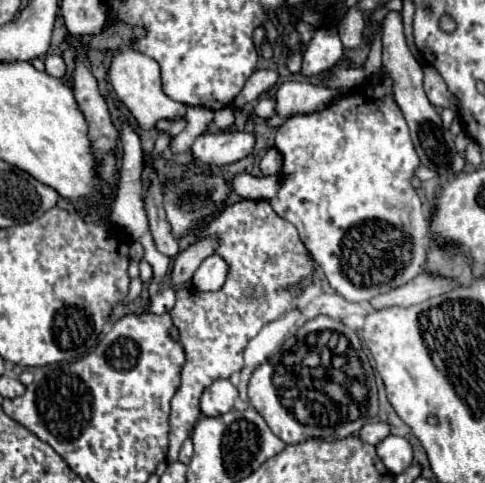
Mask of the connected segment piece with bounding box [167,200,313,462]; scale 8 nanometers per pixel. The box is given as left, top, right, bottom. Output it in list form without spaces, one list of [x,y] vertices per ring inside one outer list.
[[[239,200],[235,204],[225,204],[197,232],[197,240],[213,236],[219,242],[215,254],[229,266],[223,288],[217,292],[179,288],[175,292],[177,302],[169,312],[181,334],[185,364],[181,370],[181,386],[171,400],[167,462],[177,460],[183,440],[201,418],[201,392],[217,378],[229,378],[233,372],[241,372],[247,342],[257,336],[265,324],[279,320],[297,308],[297,298],[313,280],[313,258],[295,226],[283,220],[267,200]]]

